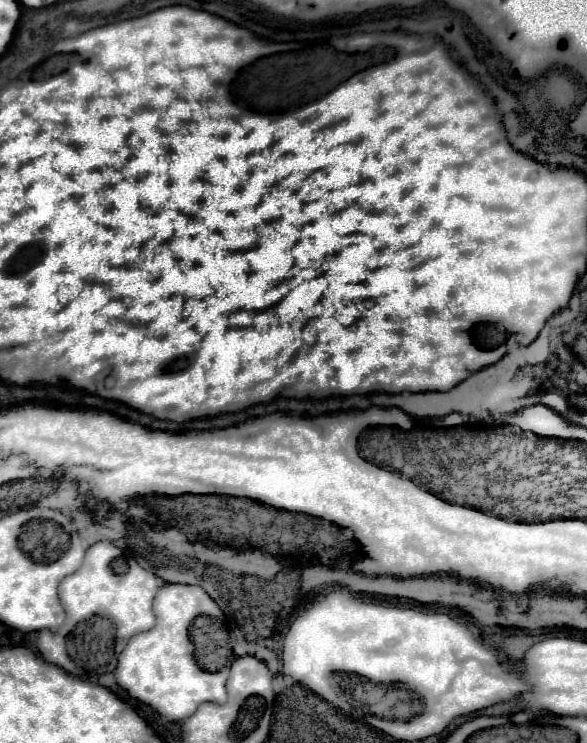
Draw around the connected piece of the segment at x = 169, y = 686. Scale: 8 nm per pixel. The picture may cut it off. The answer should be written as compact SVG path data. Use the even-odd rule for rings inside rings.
M167 583L153 599L153 613L157 617L155 627L129 639L125 651L117 659L115 679L119 687L125 689L131 699L153 707L161 717L175 723L193 715L201 703L225 703L225 681L229 673L205 673L199 669L191 655L191 641L187 637L189 625L195 617L207 613L223 615L219 605L201 587Z

